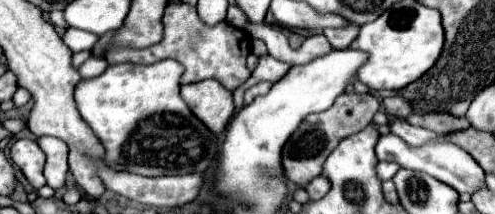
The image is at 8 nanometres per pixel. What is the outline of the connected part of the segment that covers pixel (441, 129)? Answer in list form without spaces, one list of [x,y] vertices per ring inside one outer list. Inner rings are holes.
[[[429,113],[429,115],[409,115],[413,117],[413,125],[417,127],[425,127],[429,131],[433,131],[435,135],[439,137],[445,137],[449,133],[455,133],[455,131],[463,131],[463,129],[469,129],[471,125],[467,123],[465,117],[453,117],[453,115],[447,115],[447,113]]]

